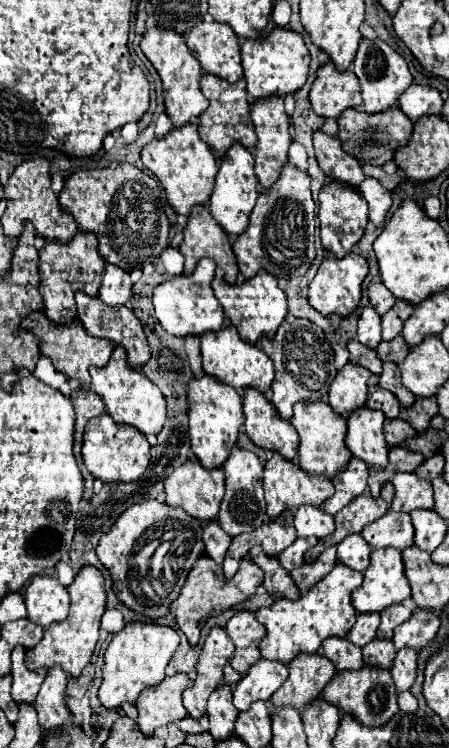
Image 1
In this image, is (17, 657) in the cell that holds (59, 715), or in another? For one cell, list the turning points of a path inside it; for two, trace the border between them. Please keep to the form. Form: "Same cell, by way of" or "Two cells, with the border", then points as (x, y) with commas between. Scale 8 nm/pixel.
Two cells, with the border (33, 704), (36, 700), (37, 694), (39, 693), (41, 684), (43, 684), (45, 678), (47, 677), (48, 671)

